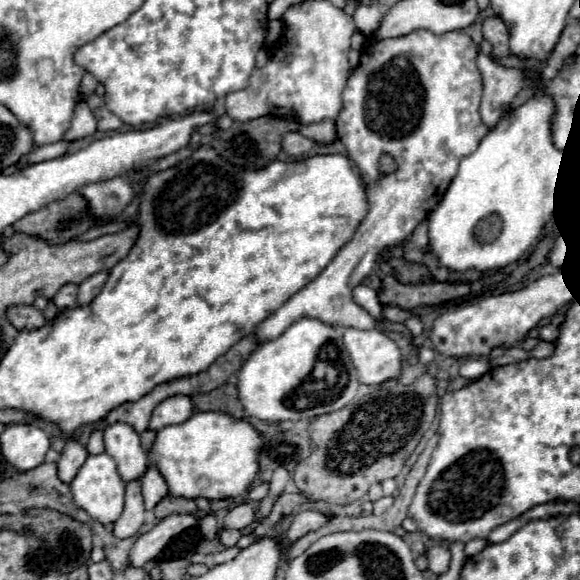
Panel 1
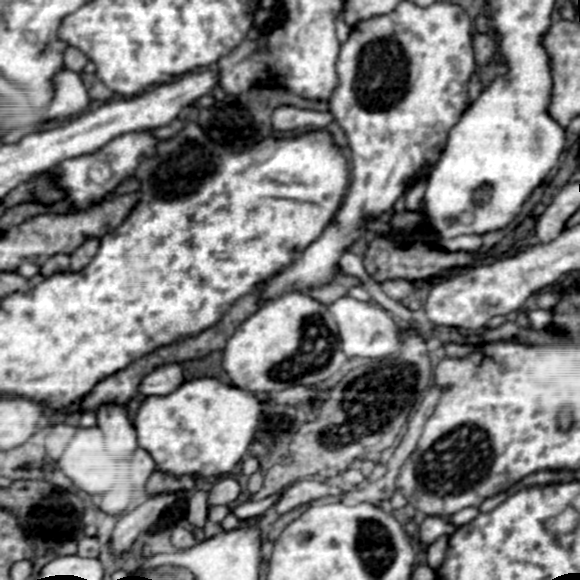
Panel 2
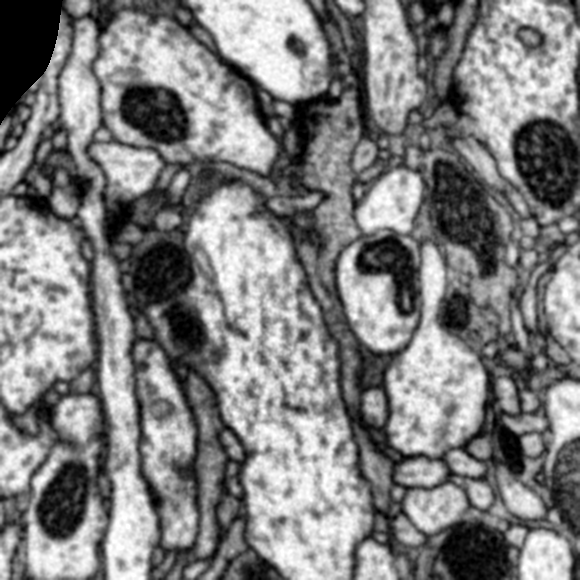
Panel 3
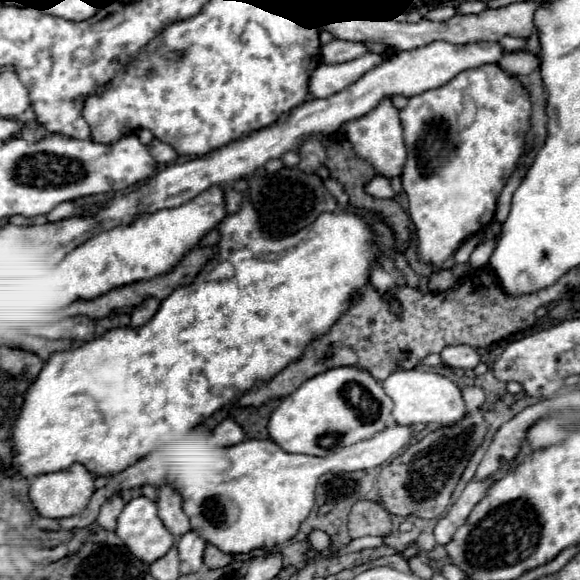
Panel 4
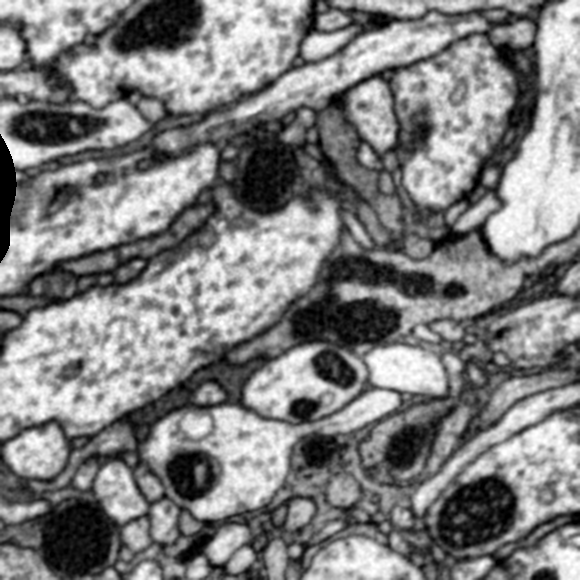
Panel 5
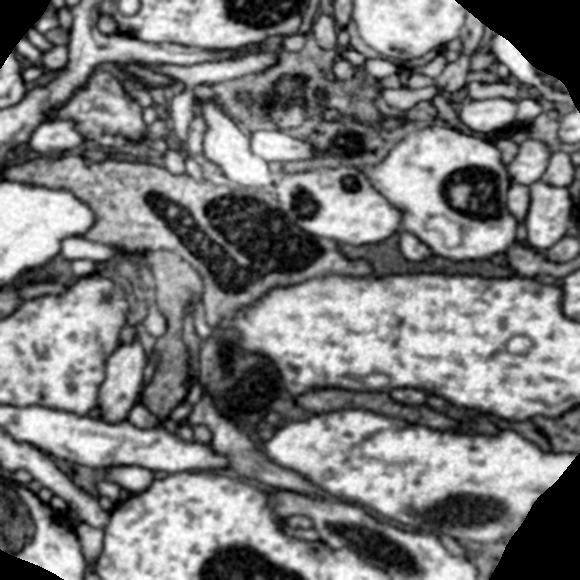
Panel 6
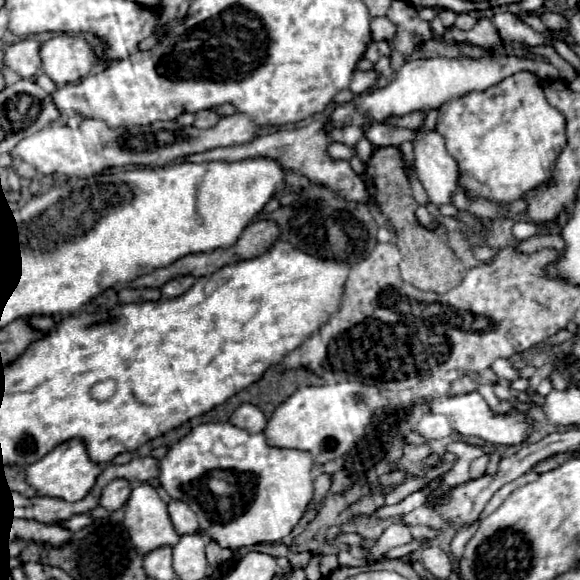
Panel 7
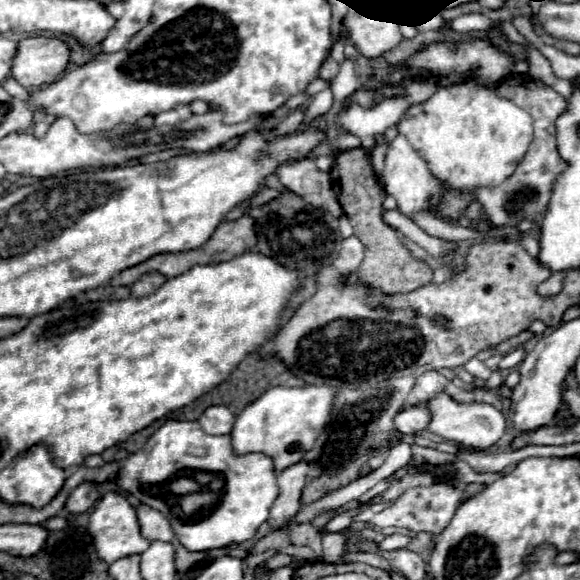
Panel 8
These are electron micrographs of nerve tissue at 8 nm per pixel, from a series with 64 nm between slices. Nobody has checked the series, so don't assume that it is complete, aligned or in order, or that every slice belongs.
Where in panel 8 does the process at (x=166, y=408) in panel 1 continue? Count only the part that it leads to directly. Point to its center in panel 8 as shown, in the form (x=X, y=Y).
(x=218, y=420)

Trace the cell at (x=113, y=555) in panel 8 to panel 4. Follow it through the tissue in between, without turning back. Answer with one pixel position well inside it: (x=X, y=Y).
(x=139, y=527)

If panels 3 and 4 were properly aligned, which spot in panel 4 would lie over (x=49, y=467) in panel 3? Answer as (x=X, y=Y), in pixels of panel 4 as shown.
(x=67, y=147)

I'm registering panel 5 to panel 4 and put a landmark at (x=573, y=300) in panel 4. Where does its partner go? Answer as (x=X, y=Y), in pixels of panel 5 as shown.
(x=556, y=276)

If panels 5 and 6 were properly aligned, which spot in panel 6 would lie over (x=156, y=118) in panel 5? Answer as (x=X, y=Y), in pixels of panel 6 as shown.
(x=305, y=508)

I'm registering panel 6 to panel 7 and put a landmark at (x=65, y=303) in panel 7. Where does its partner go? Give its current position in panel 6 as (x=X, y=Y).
(x=512, y=439)

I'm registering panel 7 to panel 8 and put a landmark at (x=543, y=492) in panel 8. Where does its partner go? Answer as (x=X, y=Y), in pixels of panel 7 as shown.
(x=574, y=495)

